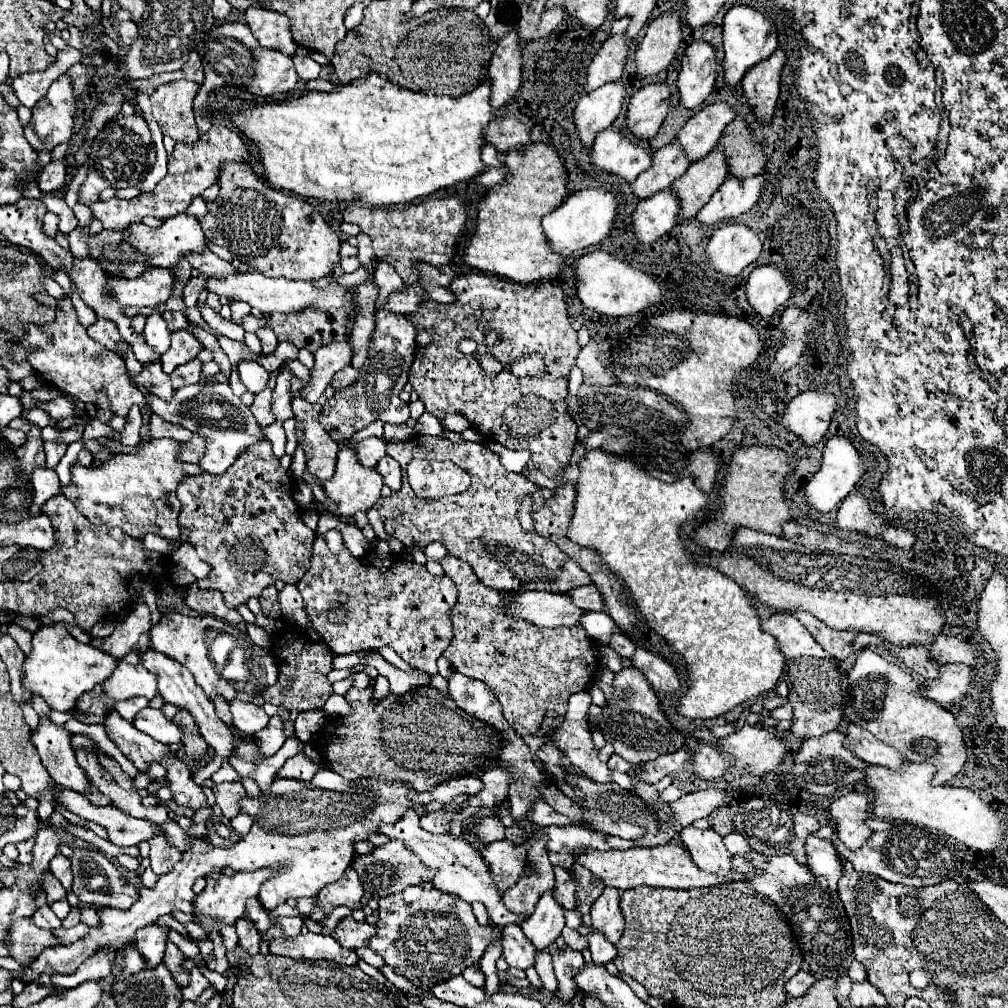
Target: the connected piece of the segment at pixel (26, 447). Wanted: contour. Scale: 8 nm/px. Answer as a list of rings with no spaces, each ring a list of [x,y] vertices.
[[[31,424],[31,430],[27,432],[27,442],[17,448],[17,458],[19,458],[19,472],[23,476],[31,476],[31,472],[39,466],[45,464],[45,454],[43,454],[43,440],[41,440],[41,428],[37,424]]]

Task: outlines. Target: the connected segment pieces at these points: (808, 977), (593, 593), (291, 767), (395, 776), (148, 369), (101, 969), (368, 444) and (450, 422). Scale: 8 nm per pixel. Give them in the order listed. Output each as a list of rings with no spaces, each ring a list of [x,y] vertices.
[[[799,970],[793,978],[789,978],[785,982],[785,990],[789,992],[789,996],[803,996],[803,992],[807,992],[807,988],[811,988],[811,984],[815,984],[817,978],[809,972],[809,970]]]
[[[595,584],[573,588],[569,592],[569,596],[583,610],[605,610],[605,600],[603,600],[603,596]]]
[[[297,754],[283,764],[283,768],[279,770],[279,776],[297,778],[297,780],[311,780],[317,770],[319,770],[317,764],[311,764],[311,760],[307,760],[307,756]]]
[[[369,684],[365,690],[353,686],[345,694],[345,698],[349,704],[353,704],[351,712],[339,718],[327,718],[319,734],[313,738],[313,744],[321,750],[321,756],[327,756],[327,766],[347,780],[367,776],[379,780],[409,782],[417,792],[425,792],[435,788],[435,784],[441,784],[443,780],[455,780],[455,776],[481,776],[483,772],[499,764],[499,752],[505,744],[501,732],[497,732],[483,720],[475,720],[475,716],[467,716],[467,712],[453,704],[449,696],[439,694],[431,686],[413,688],[399,700],[387,694],[379,702],[373,702],[373,684]]]
[[[151,362],[143,366],[143,372],[137,376],[137,382],[145,386],[151,394],[159,396],[161,400],[171,400],[173,396],[173,386],[171,386],[171,376],[161,370],[159,362]]]
[[[99,950],[95,954],[91,954],[79,968],[75,974],[71,976],[53,976],[53,984],[55,986],[63,986],[63,988],[73,988],[83,984],[85,980],[99,980],[111,974],[111,960],[113,960],[113,952],[109,950]]]
[[[371,436],[371,438],[357,442],[355,448],[357,448],[357,456],[361,458],[361,462],[365,462],[365,466],[375,466],[385,456],[387,440]]]
[[[451,416],[451,418],[445,418],[445,420],[443,420],[443,426],[445,426],[447,430],[453,430],[453,432],[463,432],[463,430],[467,430],[467,428],[469,428],[467,420],[463,420],[461,416]]]

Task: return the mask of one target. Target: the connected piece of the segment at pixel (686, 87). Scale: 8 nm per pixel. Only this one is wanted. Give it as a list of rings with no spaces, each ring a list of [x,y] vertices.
[[[705,40],[689,44],[681,60],[681,72],[677,80],[681,104],[685,108],[701,106],[713,92],[715,78],[717,78],[715,48]]]

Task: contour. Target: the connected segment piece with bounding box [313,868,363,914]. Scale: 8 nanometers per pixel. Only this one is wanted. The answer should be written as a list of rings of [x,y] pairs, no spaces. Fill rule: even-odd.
[[[347,868],[343,878],[335,884],[329,884],[317,894],[317,902],[313,904],[313,910],[321,910],[325,914],[331,914],[337,906],[347,906],[351,910],[361,910],[361,898],[363,898],[363,884],[359,882],[359,876],[353,868]]]

